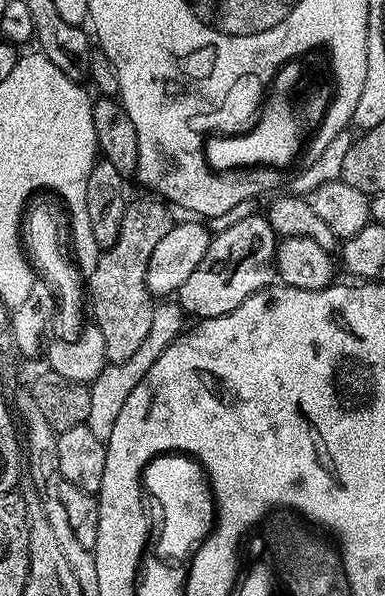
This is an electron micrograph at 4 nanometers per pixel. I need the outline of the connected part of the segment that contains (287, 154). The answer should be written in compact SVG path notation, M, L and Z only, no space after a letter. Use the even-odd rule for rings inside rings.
M285 62L272 81L273 89L278 89L265 101L257 122L244 134L214 134L205 139L204 158L208 166L216 171L248 169L249 166L275 166L286 168L300 150L302 128L288 102L287 92L294 89L302 80L302 62ZM258 124L258 125L257 125ZM236 134L236 135L235 135Z

